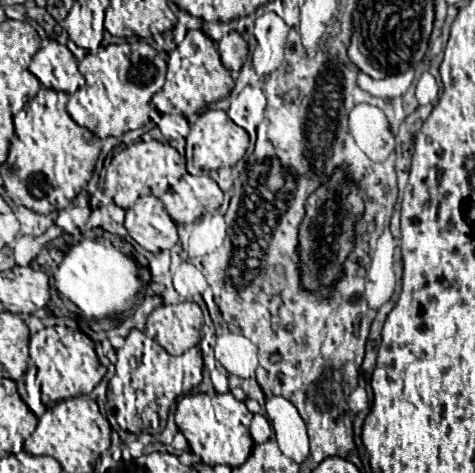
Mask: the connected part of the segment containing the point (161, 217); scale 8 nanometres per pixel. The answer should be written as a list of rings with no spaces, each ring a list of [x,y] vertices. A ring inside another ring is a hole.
[[[140,197],[128,211],[124,227],[128,235],[146,251],[172,249],[178,241],[177,225],[166,213],[158,197]]]

